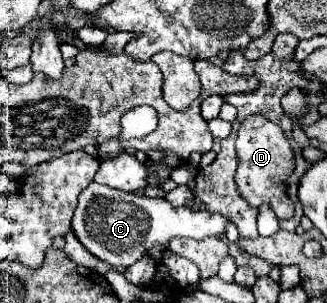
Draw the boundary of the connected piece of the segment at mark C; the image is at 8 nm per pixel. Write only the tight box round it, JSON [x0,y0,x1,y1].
[71,182,229,270]

